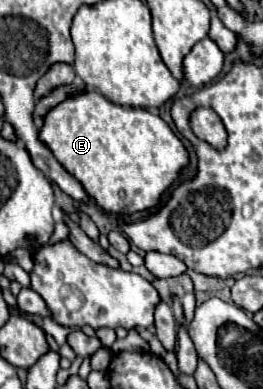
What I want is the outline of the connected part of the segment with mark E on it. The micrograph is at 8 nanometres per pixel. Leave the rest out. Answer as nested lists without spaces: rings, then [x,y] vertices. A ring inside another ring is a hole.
[[[89,89],[67,97],[43,117],[39,141],[49,147],[103,211],[115,215],[131,215],[153,207],[187,163],[183,143],[159,115],[115,105]]]

